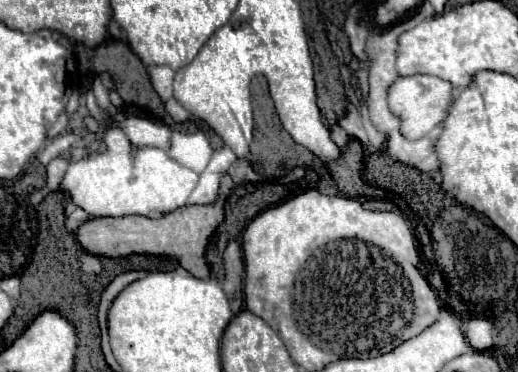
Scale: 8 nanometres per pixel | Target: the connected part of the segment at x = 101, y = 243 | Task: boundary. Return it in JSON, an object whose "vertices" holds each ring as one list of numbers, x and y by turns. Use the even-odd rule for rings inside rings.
{"vertices":[[217,200,211,206,185,206,163,218,151,220,145,216,125,216,125,218,91,218,77,230,77,242,95,256,119,258,129,254,161,254,177,258,177,262,191,272,195,278,209,280,209,268,205,262,205,246,215,228,223,222,223,204]]}

